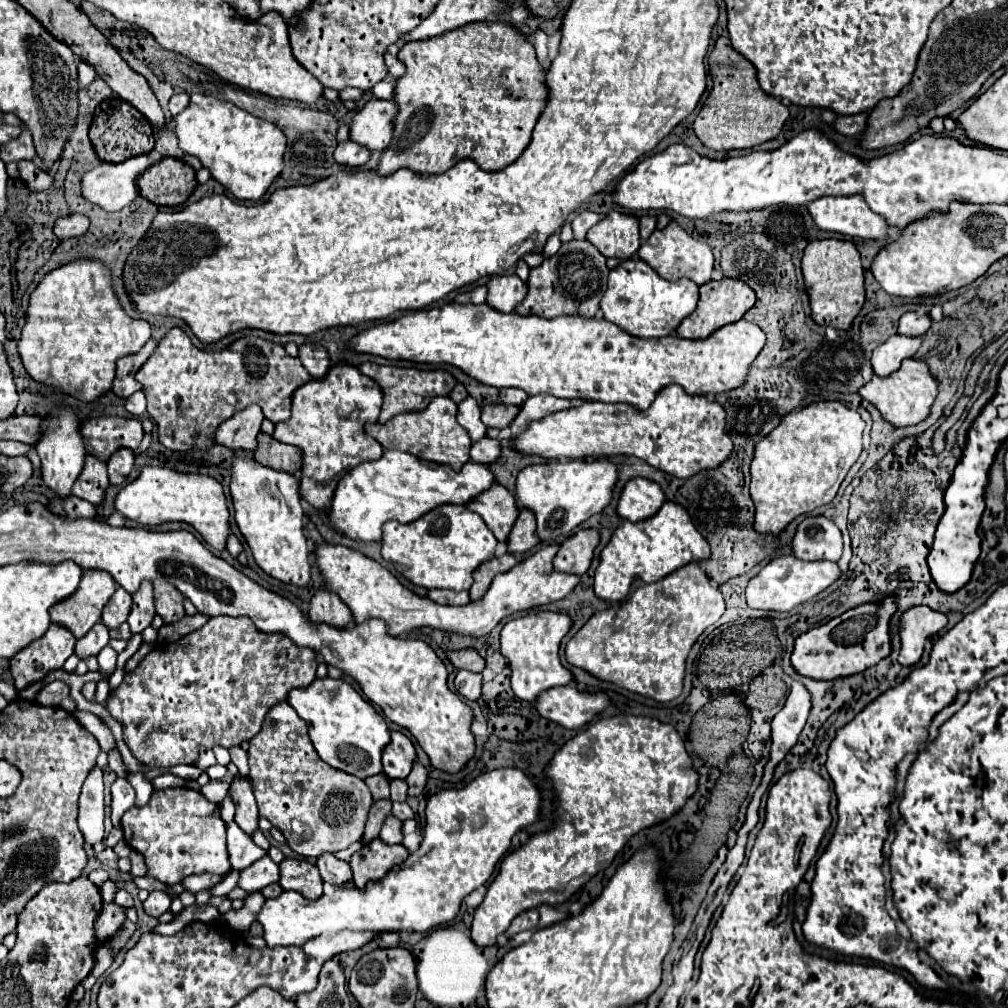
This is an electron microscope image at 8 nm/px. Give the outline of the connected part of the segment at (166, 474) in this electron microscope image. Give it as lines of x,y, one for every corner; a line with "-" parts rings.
149,465
143,467
141,475
119,491
115,499
115,509
143,527
157,527
161,523
173,523
173,521
193,525
205,539
205,543
217,551
225,549
231,531
227,499
217,479
195,473
185,475
165,467
149,467

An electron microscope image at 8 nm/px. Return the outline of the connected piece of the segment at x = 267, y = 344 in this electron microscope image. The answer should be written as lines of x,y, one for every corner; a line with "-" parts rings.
173,327
157,343
155,353
137,371
135,379
143,385
147,411
157,425
159,443
171,451
187,453
191,449
211,449
217,427
251,403
257,403
263,417
271,423
289,419
291,397
311,375
297,357
289,357
281,345
261,337
249,335
221,353
205,353
179,327

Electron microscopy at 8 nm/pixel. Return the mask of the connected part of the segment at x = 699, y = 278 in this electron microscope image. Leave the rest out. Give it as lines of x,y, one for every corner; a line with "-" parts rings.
671,221
663,231
655,231
637,251
637,255
651,265
659,277
667,281
677,281
681,277
687,277
695,281
697,285
705,285
711,281
711,271
713,271
713,253
709,245
693,239
689,233
685,233
675,221

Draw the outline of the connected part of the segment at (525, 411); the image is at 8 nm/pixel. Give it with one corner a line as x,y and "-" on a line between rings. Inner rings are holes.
535,395
535,397
529,397
521,409
521,413
515,417
515,421
511,423
509,431
515,435
517,431
525,431
525,427
531,423
531,421
537,421
549,413
555,413
555,411
563,411
563,409
569,409
573,407
571,401
567,399
559,399
559,397
553,397
553,395

